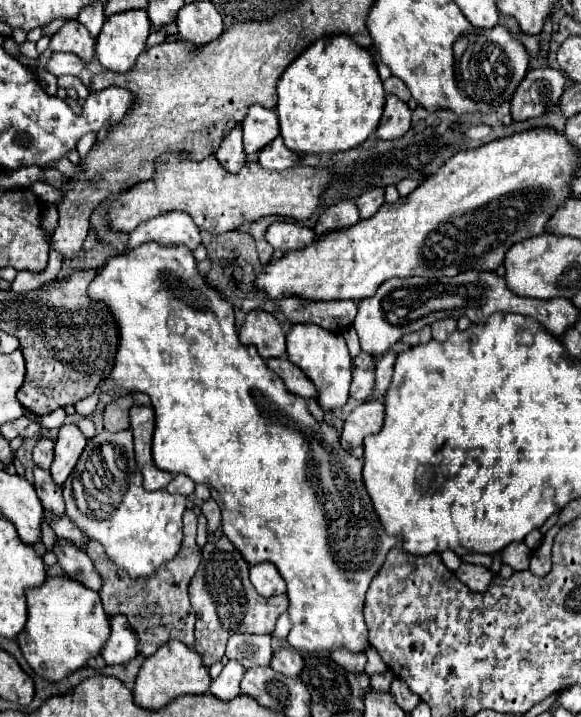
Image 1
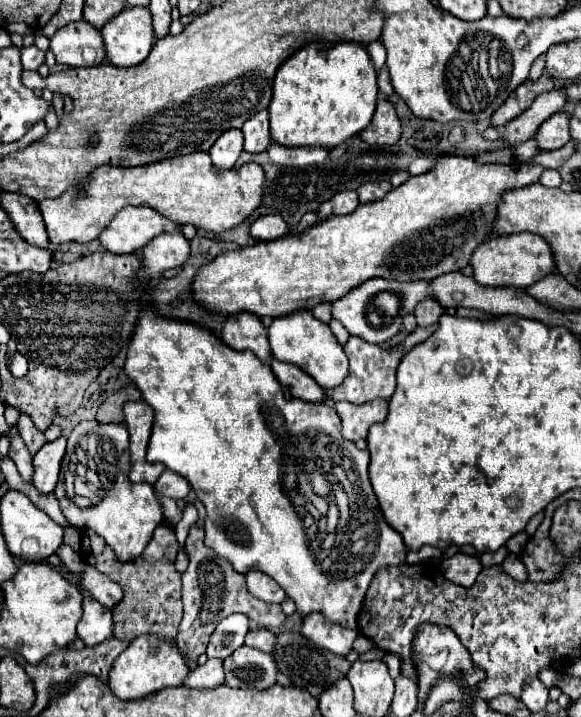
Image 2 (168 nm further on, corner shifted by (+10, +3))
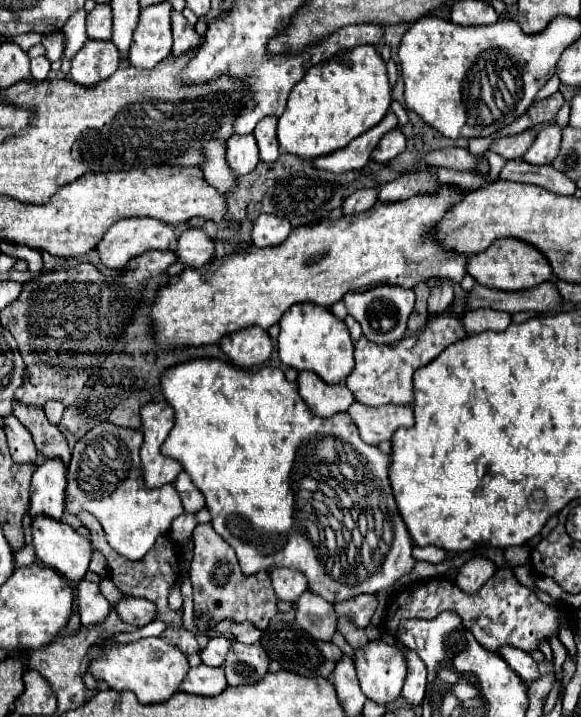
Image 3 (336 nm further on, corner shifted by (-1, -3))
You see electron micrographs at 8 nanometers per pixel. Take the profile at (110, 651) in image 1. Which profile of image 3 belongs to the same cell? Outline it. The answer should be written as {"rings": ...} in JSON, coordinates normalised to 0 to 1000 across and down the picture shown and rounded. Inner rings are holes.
{"rings":[[[136,810],[133,813],[133,852],[143,872],[160,872],[181,866],[191,844],[174,830],[170,816],[157,810]]]}

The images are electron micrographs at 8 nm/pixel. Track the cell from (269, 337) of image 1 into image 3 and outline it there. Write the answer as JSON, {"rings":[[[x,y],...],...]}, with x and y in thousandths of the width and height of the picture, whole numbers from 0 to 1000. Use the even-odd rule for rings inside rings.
{"rings":[[[425,456],[408,464],[387,467],[377,481],[394,503],[415,515],[453,509],[470,487],[460,462],[449,456]]]}

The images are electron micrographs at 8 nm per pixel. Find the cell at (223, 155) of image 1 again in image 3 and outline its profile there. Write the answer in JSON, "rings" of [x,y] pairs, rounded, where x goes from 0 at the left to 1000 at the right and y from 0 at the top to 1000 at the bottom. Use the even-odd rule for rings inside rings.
{"rings":[[[432,185],[429,188],[401,188],[391,197],[391,225],[401,236],[401,241],[408,241],[411,247],[432,241],[446,225],[439,191]]]}

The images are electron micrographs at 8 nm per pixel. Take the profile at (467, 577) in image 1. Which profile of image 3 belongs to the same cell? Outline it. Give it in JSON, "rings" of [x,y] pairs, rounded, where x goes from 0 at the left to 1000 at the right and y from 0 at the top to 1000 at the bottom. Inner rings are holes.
{"rings":[[[818,777],[807,780],[787,799],[787,819],[800,827],[821,827],[821,821],[831,819],[831,813],[838,813],[838,808],[845,808],[845,802],[852,799],[852,785],[831,777]]]}

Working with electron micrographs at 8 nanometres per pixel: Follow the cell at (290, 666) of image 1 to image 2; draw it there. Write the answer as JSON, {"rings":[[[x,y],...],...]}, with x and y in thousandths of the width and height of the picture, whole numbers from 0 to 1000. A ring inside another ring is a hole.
{"rings":[[[430,877],[423,886],[423,900],[434,905],[448,905],[454,911],[468,911],[475,905],[475,886],[461,877]]]}

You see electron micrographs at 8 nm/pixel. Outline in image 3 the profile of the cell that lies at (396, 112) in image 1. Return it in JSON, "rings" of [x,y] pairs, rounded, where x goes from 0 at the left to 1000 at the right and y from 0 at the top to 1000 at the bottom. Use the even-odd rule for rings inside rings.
{"rings":[[[680,180],[680,183],[666,185],[666,188],[649,199],[649,205],[645,205],[642,213],[639,213],[639,225],[645,225],[645,227],[666,227],[666,225],[673,225],[676,219],[683,219],[687,213],[694,213],[694,211],[697,211],[697,202],[701,202],[697,188],[690,185],[690,180]]]}

